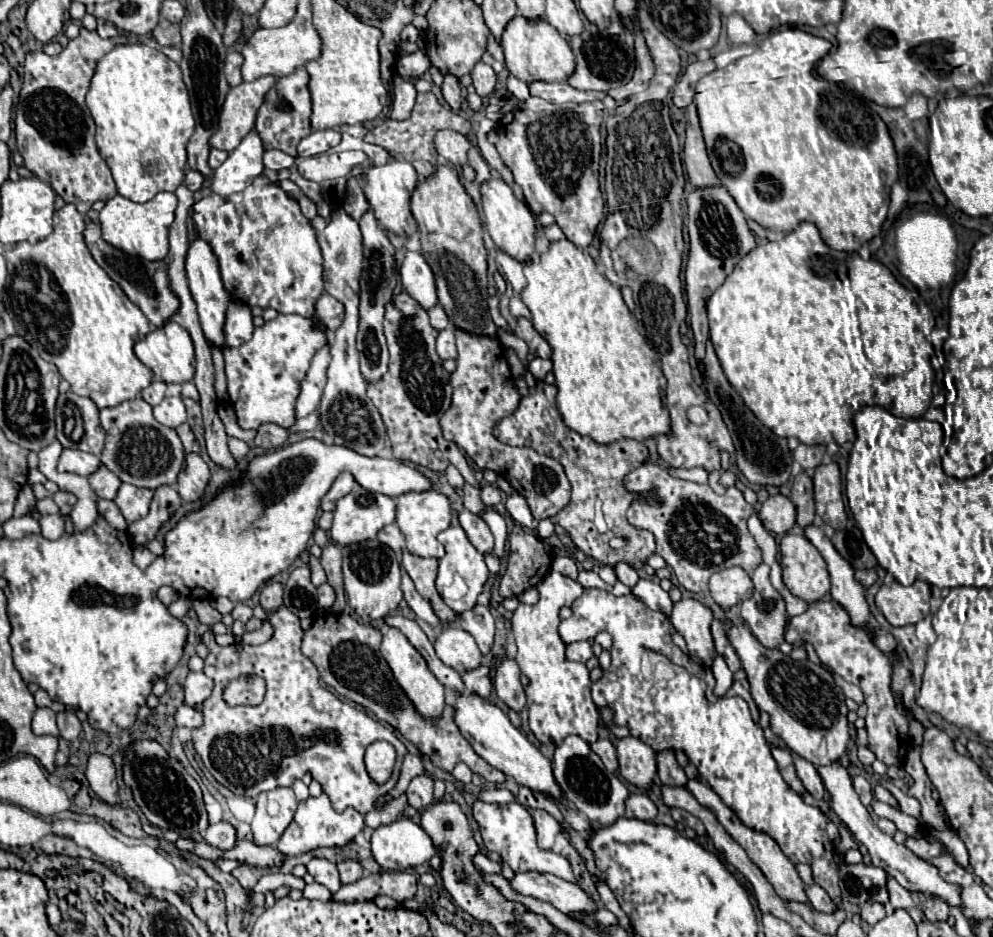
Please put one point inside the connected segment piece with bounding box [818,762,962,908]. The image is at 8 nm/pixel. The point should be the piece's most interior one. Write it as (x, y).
(917, 875)

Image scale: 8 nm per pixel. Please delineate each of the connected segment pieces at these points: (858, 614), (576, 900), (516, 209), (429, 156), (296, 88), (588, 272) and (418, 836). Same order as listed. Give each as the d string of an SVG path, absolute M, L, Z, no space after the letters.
M808 526L804 530L804 536L818 548L818 552L828 564L828 572L832 578L832 598L848 610L854 626L866 628L870 624L870 610L862 594L860 582L856 582L854 578L852 566L834 550L830 538L822 532L822 528Z
M540 872L514 874L510 886L518 894L544 900L554 908L562 910L564 914L570 912L594 914L598 910L598 902L588 892L584 892L578 884L562 882L562 878L552 874L540 874Z
M492 176L490 180L486 180L480 186L480 194L482 194L482 210L484 210L484 218L486 218L486 230L488 230L490 238L494 240L496 248L520 262L530 260L530 256L534 252L536 220L534 220L534 214L528 210L528 206L514 196L512 188L500 176Z
M432 92L426 94L418 94L416 96L416 104L412 108L412 114L408 120L392 120L388 118L384 124L368 130L368 134L364 136L366 142L378 144L382 148L386 148L390 152L390 156L402 156L408 162L416 162L416 160L428 160L430 164L436 164L436 148L434 148L434 136L438 130L456 130L460 134L470 134L472 132L472 124L468 120L464 120L460 114L456 114L450 106L440 104L438 98Z
M302 66L302 68L296 68L292 74L288 74L284 78L278 78L274 88L268 90L268 94L264 98L264 104L258 110L256 126L254 126L254 130L262 138L264 150L282 150L282 152L286 152L294 158L298 156L296 154L298 142L312 132L312 126L310 126L312 102L310 102L308 80L310 80L310 76L306 74L306 68Z
M564 238L552 242L550 250L542 254L538 262L528 262L524 276L528 284L520 296L532 314L530 320L534 328L552 346L550 360L558 388L556 406L564 424L582 436L590 436L598 444L612 444L624 438L644 442L660 434L670 434L670 416L664 402L666 378L658 356L636 330L636 320L624 304L620 288L598 272L592 256Z
M402 816L394 824L380 826L372 834L372 856L374 860L384 868L384 870L406 870L406 868L416 868L424 862L428 862L432 856L440 854L442 848L436 848L432 838L416 824L412 818Z

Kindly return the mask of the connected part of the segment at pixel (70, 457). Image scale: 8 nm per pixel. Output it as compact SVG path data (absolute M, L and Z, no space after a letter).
M64 448L58 460L58 470L62 472L72 472L72 474L80 474L80 476L90 476L94 470L98 470L100 466L100 458L96 458L90 452L82 452L82 450L74 450L74 448Z

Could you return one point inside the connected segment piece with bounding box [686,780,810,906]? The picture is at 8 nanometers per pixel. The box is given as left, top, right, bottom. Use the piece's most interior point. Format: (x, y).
(761, 849)

